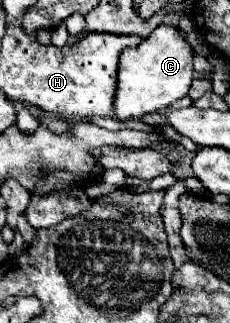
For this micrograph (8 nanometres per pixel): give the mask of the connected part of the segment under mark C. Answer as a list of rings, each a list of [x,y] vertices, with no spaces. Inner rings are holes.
[[[160,24],[138,46],[128,48],[118,60],[118,86],[114,96],[114,114],[118,120],[142,118],[184,98],[192,84],[192,48],[176,28]]]

